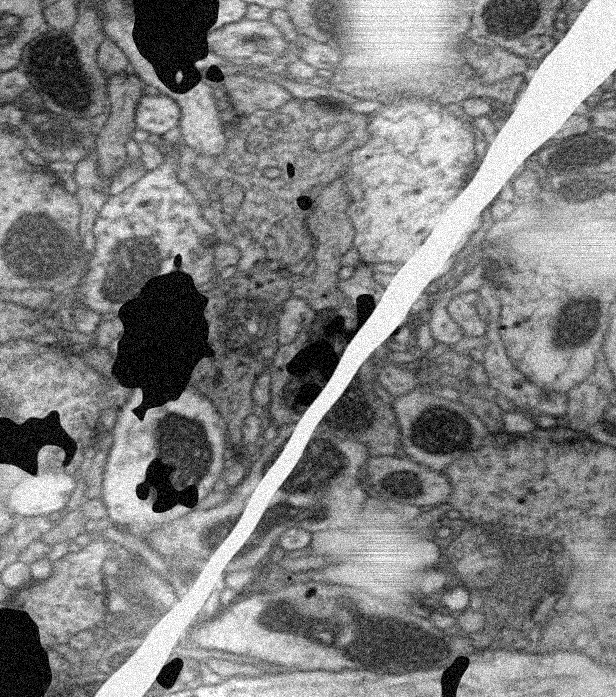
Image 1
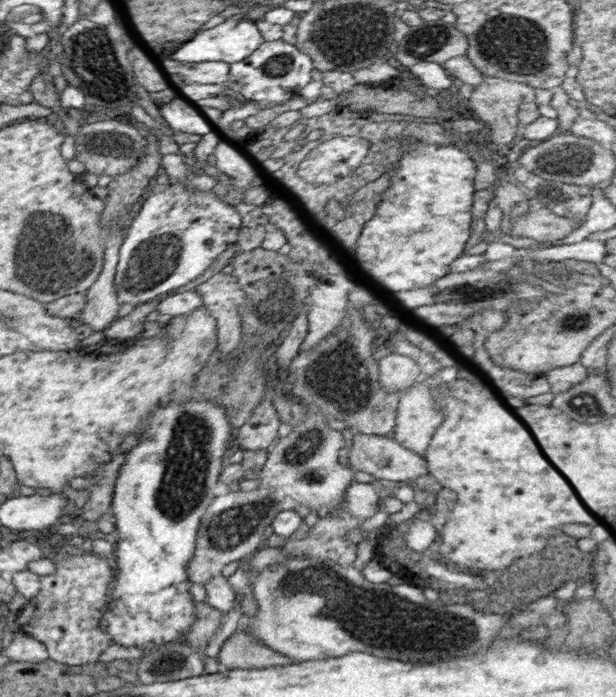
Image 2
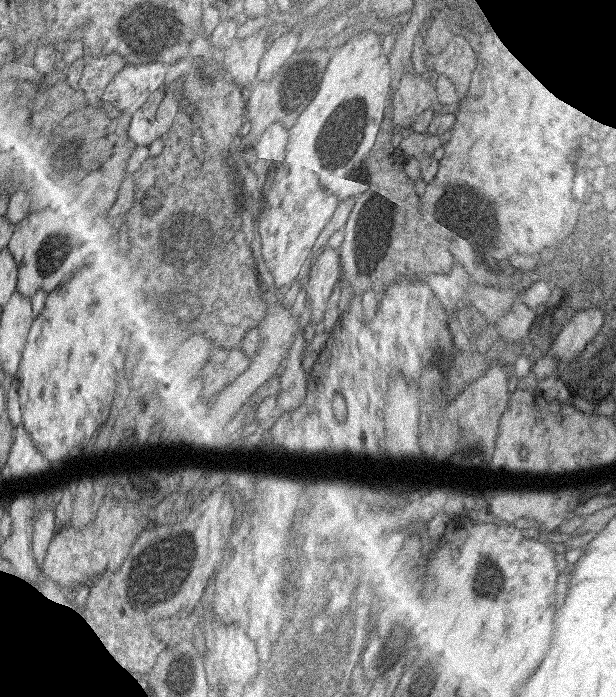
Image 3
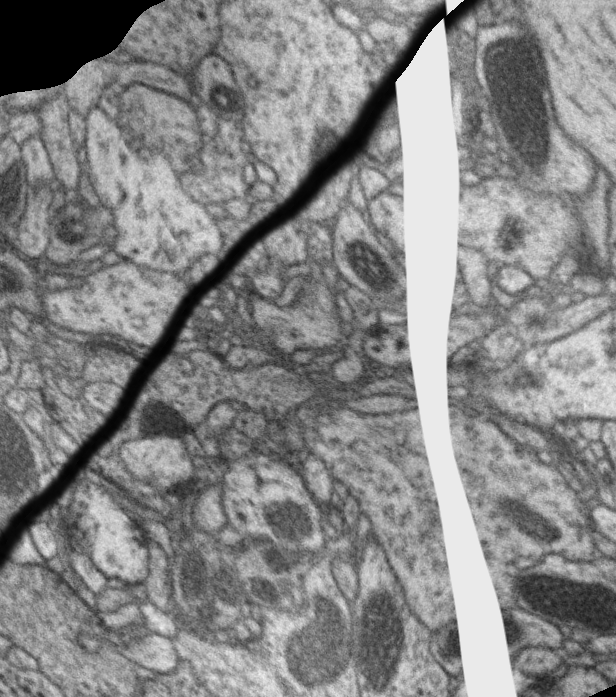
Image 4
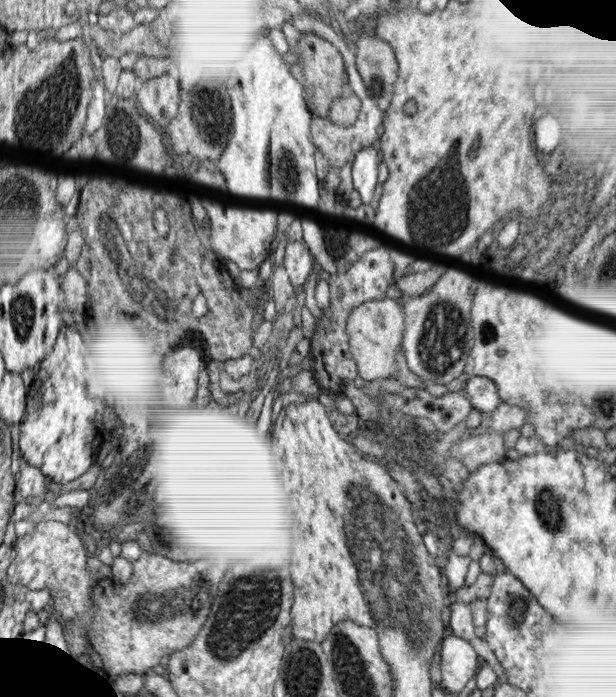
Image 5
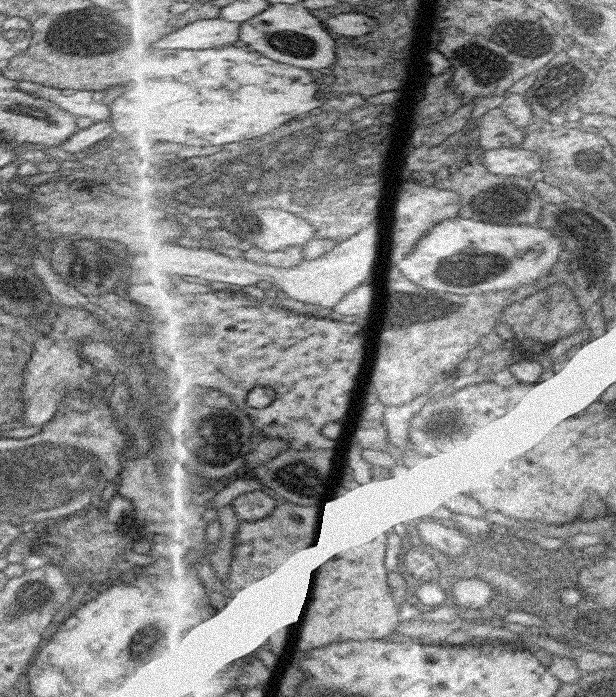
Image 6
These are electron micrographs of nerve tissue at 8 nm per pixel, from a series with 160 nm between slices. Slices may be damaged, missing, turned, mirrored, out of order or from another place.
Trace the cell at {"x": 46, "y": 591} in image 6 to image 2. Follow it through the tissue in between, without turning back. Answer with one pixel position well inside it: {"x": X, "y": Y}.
{"x": 66, "y": 616}

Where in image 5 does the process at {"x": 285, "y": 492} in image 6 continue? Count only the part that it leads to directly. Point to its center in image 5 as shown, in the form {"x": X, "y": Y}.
{"x": 437, "y": 335}

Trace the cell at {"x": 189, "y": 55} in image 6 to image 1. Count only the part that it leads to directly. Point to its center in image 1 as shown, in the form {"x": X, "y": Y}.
{"x": 155, "y": 114}

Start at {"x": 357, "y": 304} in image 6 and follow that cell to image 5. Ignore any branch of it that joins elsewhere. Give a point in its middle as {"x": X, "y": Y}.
{"x": 297, "y": 259}

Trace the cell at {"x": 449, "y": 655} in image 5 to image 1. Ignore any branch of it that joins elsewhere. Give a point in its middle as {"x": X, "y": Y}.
{"x": 44, "y": 494}

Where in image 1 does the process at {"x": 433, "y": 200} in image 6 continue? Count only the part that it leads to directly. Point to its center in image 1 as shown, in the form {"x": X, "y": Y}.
{"x": 405, "y": 186}

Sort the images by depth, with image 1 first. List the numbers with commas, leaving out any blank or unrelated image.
1, 2, 4, 5, 3, 6

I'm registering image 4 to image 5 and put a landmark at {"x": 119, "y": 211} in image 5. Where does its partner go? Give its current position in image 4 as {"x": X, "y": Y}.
{"x": 80, "y": 387}

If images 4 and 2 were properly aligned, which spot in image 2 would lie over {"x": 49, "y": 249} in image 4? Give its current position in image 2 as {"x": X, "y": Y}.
{"x": 512, "y": 192}

